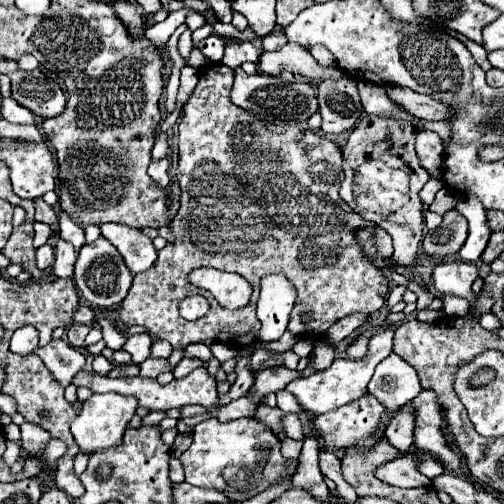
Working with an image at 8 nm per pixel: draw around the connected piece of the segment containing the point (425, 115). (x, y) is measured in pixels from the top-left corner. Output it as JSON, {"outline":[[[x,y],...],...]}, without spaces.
{"outline":[[[387,86],[387,94],[393,102],[401,104],[407,112],[421,120],[447,120],[453,116],[451,108],[431,96],[413,92],[411,88],[401,88],[401,86]]]}

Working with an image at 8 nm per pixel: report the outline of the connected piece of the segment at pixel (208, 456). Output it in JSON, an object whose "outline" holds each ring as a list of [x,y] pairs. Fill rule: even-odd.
{"outline":[[[217,418],[199,422],[193,428],[193,444],[179,460],[185,466],[185,482],[201,488],[217,488],[233,502],[243,502],[263,492],[279,478],[293,474],[297,462],[287,462],[281,456],[281,440],[255,418],[239,418],[221,424]]]}

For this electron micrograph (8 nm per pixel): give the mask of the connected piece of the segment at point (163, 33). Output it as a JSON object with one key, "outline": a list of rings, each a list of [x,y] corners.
{"outline":[[[181,8],[177,12],[171,12],[169,18],[165,22],[159,22],[159,24],[153,24],[145,30],[145,36],[151,40],[151,44],[157,48],[159,56],[163,58],[165,56],[165,46],[167,46],[167,40],[171,38],[175,28],[181,26],[185,22],[185,12],[187,8]]]}

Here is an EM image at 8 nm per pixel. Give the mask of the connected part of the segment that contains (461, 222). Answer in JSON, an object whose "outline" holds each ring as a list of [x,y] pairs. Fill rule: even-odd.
{"outline":[[[455,208],[445,212],[445,224],[441,224],[439,228],[433,230],[433,234],[429,232],[423,238],[423,248],[429,256],[435,258],[449,258],[455,252],[461,250],[461,246],[467,240],[467,220],[465,216],[461,216]]]}

